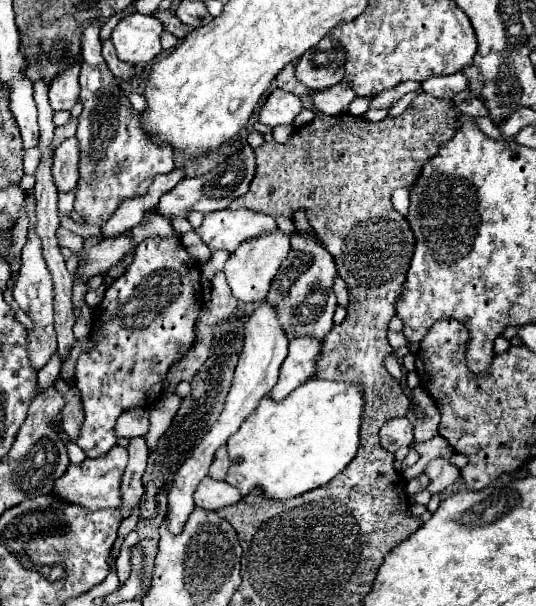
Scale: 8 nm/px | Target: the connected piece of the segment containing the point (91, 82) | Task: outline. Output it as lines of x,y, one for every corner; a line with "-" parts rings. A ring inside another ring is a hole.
92,20
92,24
82,32
82,72
80,72
80,100
84,102
84,110
80,114
80,124
76,130
78,142
80,142
80,180
76,186
76,202
74,202
74,210
88,222
88,224
102,224
104,220
108,220
112,216
112,212
118,208
118,204
124,198
132,198
132,196
140,196
148,190
150,182
154,180
156,174
166,174
174,168
174,160
172,160
172,148
156,148
156,144
148,144
148,136
144,136
144,132
140,132
140,120
136,120
136,110
132,108
132,104
128,102
128,98
120,92
118,80
116,76
108,70
102,54
100,54
100,30
102,30
102,22
100,20
-
116,164
120,164
120,176
112,176
112,168
116,168

